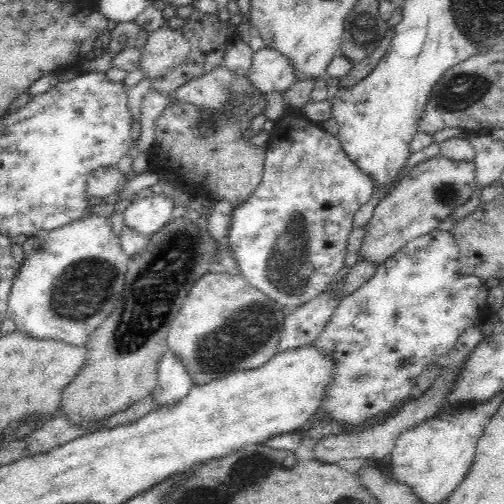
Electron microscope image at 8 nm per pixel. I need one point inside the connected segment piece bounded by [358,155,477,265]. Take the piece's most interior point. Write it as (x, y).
(432, 190)

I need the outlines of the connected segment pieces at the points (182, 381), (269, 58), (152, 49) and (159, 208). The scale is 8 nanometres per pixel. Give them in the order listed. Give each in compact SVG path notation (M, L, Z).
M170 348L162 356L157 365L157 384L152 390L152 399L156 408L173 406L188 395L193 385L186 367L176 359Z
M264 47L253 52L251 67L246 72L258 92L285 92L296 81L294 65L280 51Z
M164 24L149 32L140 52L139 68L143 71L143 78L158 79L186 60L190 52L190 41L184 37L181 29L172 29Z
M153 193L148 197L136 197L123 214L123 222L128 229L149 237L170 220L174 210L174 200L167 195Z

